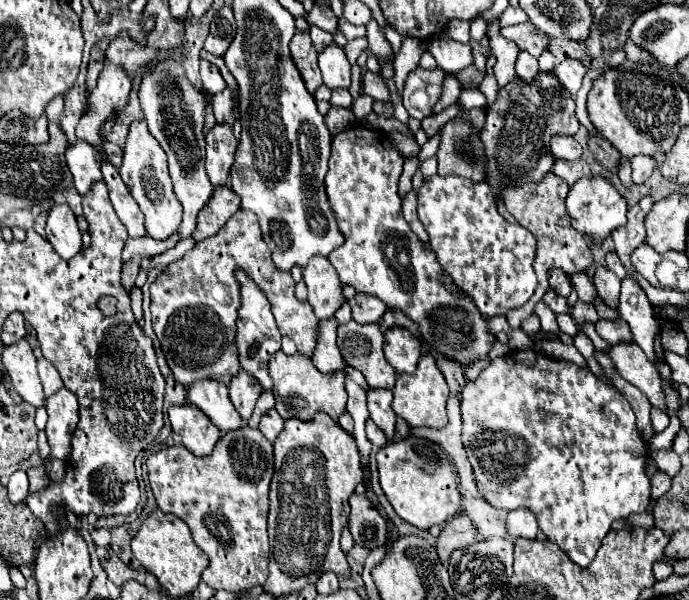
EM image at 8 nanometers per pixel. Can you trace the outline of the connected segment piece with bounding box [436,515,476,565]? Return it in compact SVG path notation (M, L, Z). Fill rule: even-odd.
M454 517L452 521L448 521L440 533L440 537L436 539L436 551L438 557L444 565L448 565L450 553L454 549L464 549L464 545L470 545L476 541L476 529L472 529L472 521L468 521L468 517Z

